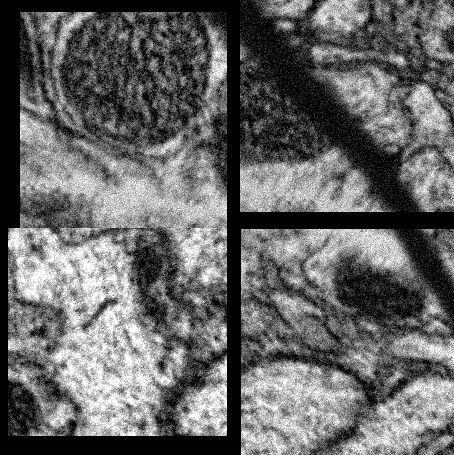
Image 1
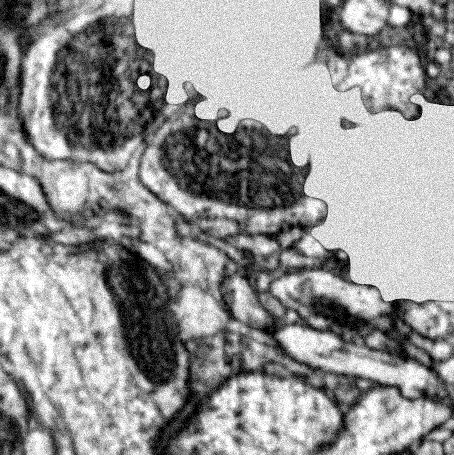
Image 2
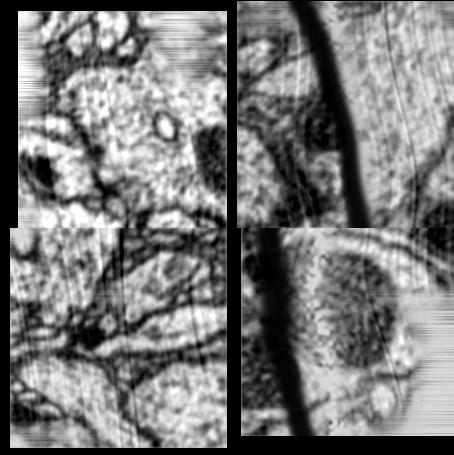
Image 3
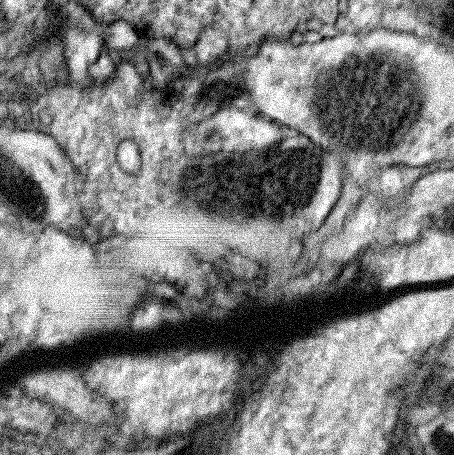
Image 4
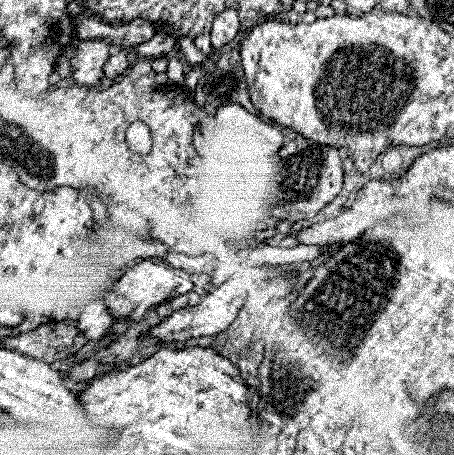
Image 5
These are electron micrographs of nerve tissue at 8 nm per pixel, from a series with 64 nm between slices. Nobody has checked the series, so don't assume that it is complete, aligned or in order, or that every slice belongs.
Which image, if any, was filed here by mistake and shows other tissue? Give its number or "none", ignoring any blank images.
none

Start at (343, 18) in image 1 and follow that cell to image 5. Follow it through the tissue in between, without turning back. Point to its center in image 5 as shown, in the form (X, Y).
(92, 52)

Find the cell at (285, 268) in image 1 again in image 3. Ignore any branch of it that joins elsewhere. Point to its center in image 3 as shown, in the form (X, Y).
(212, 289)

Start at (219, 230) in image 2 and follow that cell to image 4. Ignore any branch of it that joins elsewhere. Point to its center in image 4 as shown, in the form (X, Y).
(215, 255)

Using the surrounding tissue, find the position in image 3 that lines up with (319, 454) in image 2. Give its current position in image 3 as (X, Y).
(158, 442)

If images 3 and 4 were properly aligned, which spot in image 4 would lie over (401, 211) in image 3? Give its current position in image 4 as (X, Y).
(417, 386)

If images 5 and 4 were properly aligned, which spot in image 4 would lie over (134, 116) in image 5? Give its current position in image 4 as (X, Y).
(122, 133)

